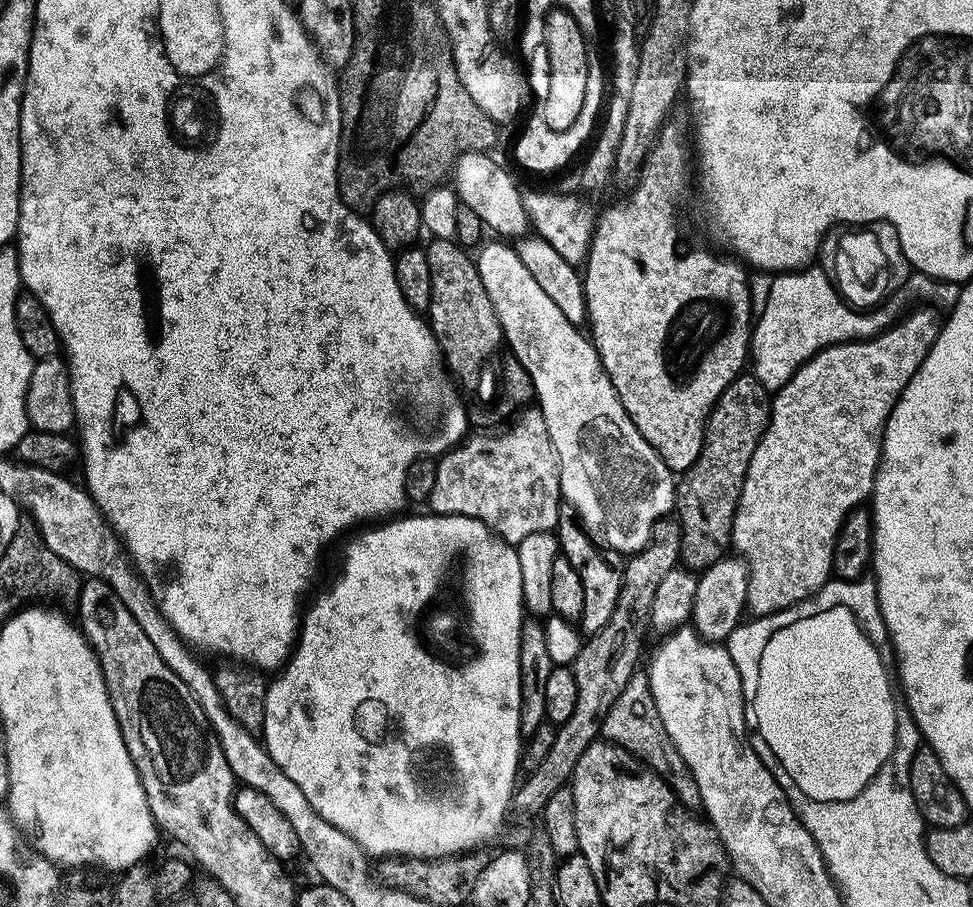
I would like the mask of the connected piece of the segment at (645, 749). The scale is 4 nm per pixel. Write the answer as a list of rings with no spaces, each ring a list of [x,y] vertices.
[[[647,675],[633,676],[626,686],[625,692],[610,708],[608,716],[603,722],[602,736],[607,743],[617,744],[620,748],[625,748],[631,756],[637,756],[643,764],[648,765],[659,776],[667,777],[669,775],[670,741],[662,718],[656,713],[652,683],[648,681]]]

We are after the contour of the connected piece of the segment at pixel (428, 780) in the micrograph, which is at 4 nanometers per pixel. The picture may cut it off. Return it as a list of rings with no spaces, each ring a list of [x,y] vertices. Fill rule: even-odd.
[[[427,514],[428,516],[412,516],[409,520],[400,520],[404,518],[396,518],[391,522],[381,523],[379,526],[369,527],[367,530],[361,531],[360,537],[357,540],[352,540],[348,544],[348,553],[344,556],[344,573],[333,582],[332,588],[328,588],[316,600],[316,605],[312,609],[305,611],[302,616],[302,623],[300,626],[300,634],[296,642],[296,651],[292,653],[291,660],[284,665],[282,671],[269,683],[268,697],[266,698],[266,718],[264,719],[264,726],[262,729],[262,743],[268,749],[270,758],[274,760],[282,768],[283,773],[287,778],[295,783],[306,794],[306,798],[310,800],[311,806],[330,823],[331,826],[337,827],[338,830],[364,848],[364,851],[369,857],[376,858],[376,856],[384,856],[380,858],[407,858],[409,860],[446,860],[454,856],[462,856],[465,854],[475,853],[480,850],[483,844],[492,844],[500,836],[500,831],[504,828],[504,823],[508,820],[508,814],[513,811],[513,799],[518,789],[518,779],[516,775],[521,775],[521,757],[522,757],[522,739],[520,736],[520,711],[522,710],[522,678],[519,672],[519,656],[520,656],[520,630],[523,628],[526,619],[526,611],[523,598],[523,584],[522,584],[522,567],[519,562],[519,554],[513,545],[500,539],[495,532],[491,532],[486,525],[480,520],[474,518],[466,518],[465,516],[437,516],[435,514]],[[456,556],[464,556],[464,572],[462,568],[463,595],[462,604],[466,609],[466,621],[468,623],[471,635],[471,641],[476,645],[475,659],[470,661],[464,667],[452,667],[447,663],[438,664],[433,655],[424,656],[418,647],[418,641],[415,635],[411,632],[408,625],[408,612],[416,612],[417,609],[431,609],[432,599],[441,595],[442,589],[445,587],[444,571],[450,570],[457,563]]]

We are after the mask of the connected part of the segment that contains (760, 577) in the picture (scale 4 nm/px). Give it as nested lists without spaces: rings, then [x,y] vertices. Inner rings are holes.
[[[920,306],[912,311],[916,310],[917,312],[912,312],[909,316],[907,313],[903,318],[897,320],[891,328],[881,332],[879,336],[873,336],[870,340],[857,340],[850,344],[835,344],[833,348],[828,348],[825,352],[819,352],[815,358],[808,361],[807,364],[803,364],[796,371],[794,378],[785,388],[775,393],[772,401],[772,421],[764,432],[758,450],[754,450],[754,458],[750,462],[750,470],[746,474],[746,486],[742,490],[742,498],[736,511],[732,530],[732,548],[735,555],[743,561],[748,570],[747,611],[752,612],[753,617],[773,616],[779,612],[785,612],[788,608],[793,608],[795,604],[800,604],[804,600],[811,600],[817,592],[822,591],[833,579],[836,544],[840,540],[844,524],[853,511],[871,501],[872,494],[876,490],[876,475],[880,469],[880,459],[884,453],[884,435],[886,434],[888,419],[892,417],[894,406],[898,406],[906,386],[910,386],[914,374],[918,374],[922,362],[926,362],[926,358],[930,354],[942,327],[942,316],[937,309],[931,306]]]

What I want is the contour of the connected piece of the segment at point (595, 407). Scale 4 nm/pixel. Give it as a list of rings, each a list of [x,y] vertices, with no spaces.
[[[496,242],[500,244],[488,244],[481,250],[478,255],[478,267],[480,269],[480,277],[485,287],[486,293],[489,294],[490,302],[493,303],[494,310],[497,311],[498,322],[501,323],[503,339],[506,341],[507,347],[512,347],[511,355],[528,371],[532,376],[533,386],[535,388],[535,399],[538,401],[538,411],[546,418],[546,426],[550,430],[550,438],[554,442],[554,450],[556,457],[560,463],[560,494],[566,501],[567,507],[576,509],[580,515],[580,521],[584,523],[584,528],[592,536],[592,539],[600,541],[601,544],[612,549],[613,552],[619,552],[621,557],[631,558],[636,553],[641,552],[647,544],[652,542],[652,535],[656,529],[656,523],[662,519],[671,517],[676,511],[676,489],[678,487],[677,477],[666,466],[666,462],[662,462],[662,458],[654,450],[654,446],[650,446],[650,442],[646,442],[646,438],[642,438],[642,434],[638,430],[638,426],[634,426],[634,422],[630,418],[630,414],[626,414],[626,406],[622,406],[622,402],[618,398],[618,394],[614,390],[614,386],[610,382],[610,378],[604,373],[604,367],[600,361],[600,355],[596,349],[595,343],[587,335],[584,336],[577,325],[570,322],[570,318],[566,318],[566,314],[562,314],[562,310],[558,310],[558,306],[554,306],[554,302],[548,295],[546,290],[542,290],[542,286],[538,286],[538,282],[534,278],[534,274],[530,274],[530,270],[526,270],[526,262],[522,262],[519,251],[515,247],[507,248],[507,243]]]

